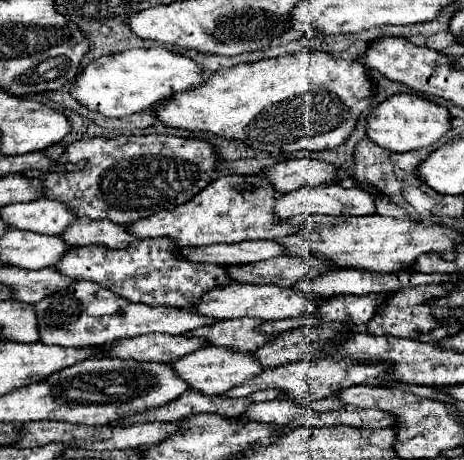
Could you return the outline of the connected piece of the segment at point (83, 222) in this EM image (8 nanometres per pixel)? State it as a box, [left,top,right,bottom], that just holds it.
[59,217,135,249]

